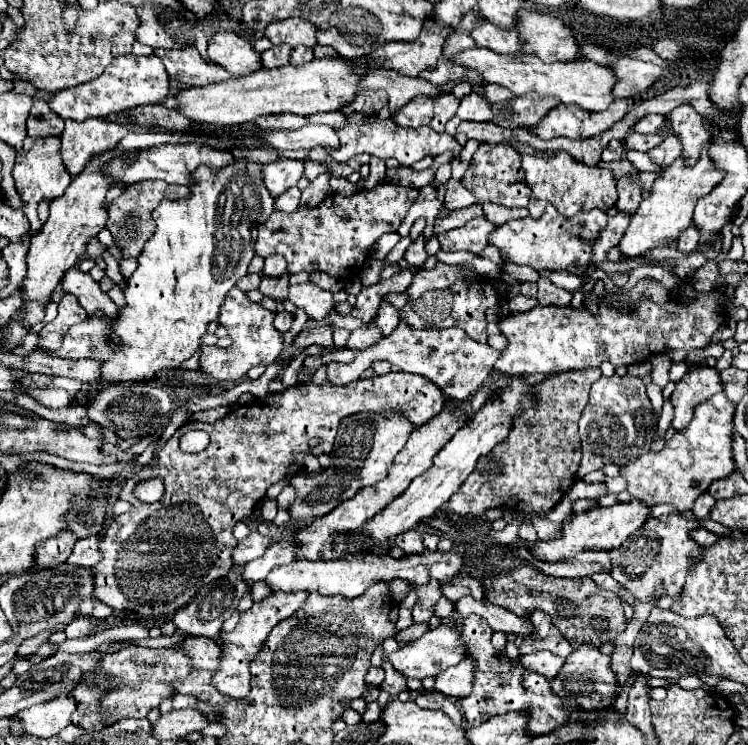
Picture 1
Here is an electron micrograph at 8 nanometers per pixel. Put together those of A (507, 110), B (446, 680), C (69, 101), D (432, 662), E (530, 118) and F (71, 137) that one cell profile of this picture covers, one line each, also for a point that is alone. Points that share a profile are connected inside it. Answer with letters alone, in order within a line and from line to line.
A E
B
C
D
F

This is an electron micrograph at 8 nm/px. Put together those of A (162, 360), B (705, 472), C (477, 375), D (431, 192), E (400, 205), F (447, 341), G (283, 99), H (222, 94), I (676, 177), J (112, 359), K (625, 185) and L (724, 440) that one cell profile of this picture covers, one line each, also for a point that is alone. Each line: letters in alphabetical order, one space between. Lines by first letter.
A J
B L
C F
D
E
G H
I
K

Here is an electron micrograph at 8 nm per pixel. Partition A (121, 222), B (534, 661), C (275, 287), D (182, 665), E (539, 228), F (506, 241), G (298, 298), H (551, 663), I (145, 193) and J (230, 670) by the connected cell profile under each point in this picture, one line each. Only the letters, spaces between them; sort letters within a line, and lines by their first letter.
A I
B H
C
D
E F
G
J

